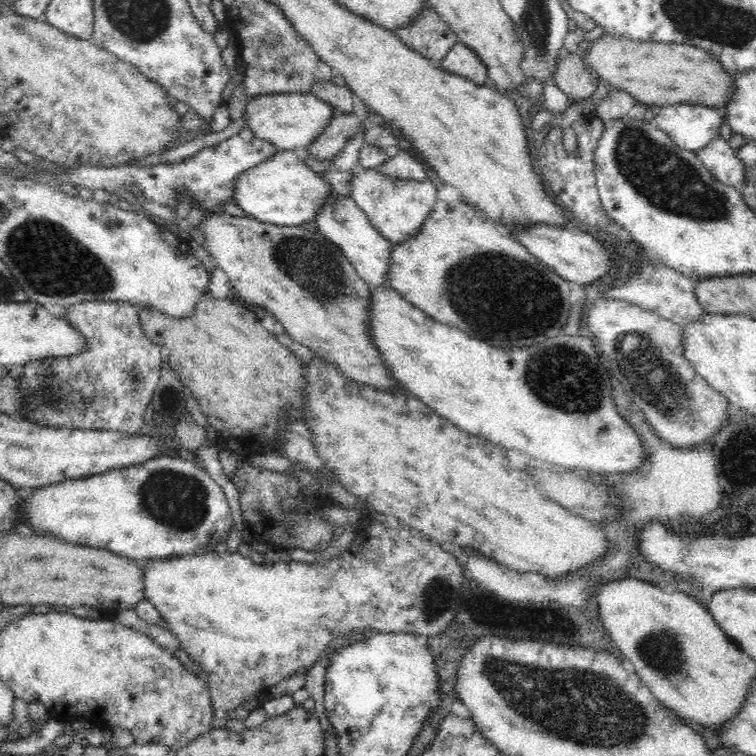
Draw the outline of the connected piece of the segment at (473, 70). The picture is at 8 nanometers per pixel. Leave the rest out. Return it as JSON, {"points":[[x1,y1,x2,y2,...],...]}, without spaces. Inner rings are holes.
{"points":[[463,43,454,45,443,58,441,67,452,73,471,80,479,85,488,82,488,69,482,59]]}

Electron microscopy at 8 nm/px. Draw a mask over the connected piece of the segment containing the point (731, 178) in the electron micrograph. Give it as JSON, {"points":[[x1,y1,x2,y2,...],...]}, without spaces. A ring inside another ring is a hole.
{"points":[[720,136,695,153,718,181,740,191,745,179,744,165,728,141]]}

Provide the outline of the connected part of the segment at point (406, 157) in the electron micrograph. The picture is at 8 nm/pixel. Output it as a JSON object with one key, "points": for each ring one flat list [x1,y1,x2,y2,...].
{"points":[[399,150,393,158,388,158,376,169,390,178,422,182,427,180,426,164,419,162,412,154]]}

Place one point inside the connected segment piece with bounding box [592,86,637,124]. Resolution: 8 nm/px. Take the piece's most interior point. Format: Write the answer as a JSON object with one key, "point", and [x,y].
{"point":[615,106]}

